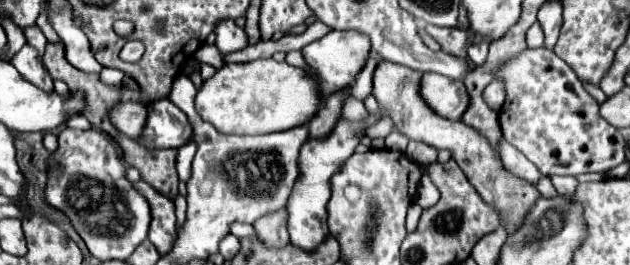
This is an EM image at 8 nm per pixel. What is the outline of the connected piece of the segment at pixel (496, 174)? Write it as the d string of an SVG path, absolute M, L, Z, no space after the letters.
M380 61L378 67L376 67L376 71L374 71L372 95L380 103L382 111L394 121L396 131L400 131L402 135L406 135L412 141L430 143L438 151L448 149L452 153L452 159L466 173L466 177L476 187L476 191L480 193L480 197L486 203L490 203L490 205L494 205L494 207L500 209L500 223L506 227L508 233L512 233L516 227L522 225L522 219L524 219L526 211L540 197L540 193L536 191L534 185L524 183L522 179L510 175L502 167L502 163L498 163L498 159L496 159L494 149L490 147L490 143L476 129L464 125L462 121L450 121L450 119L438 117L422 101L422 97L418 93L420 77L422 77L422 73L418 73L418 71L410 69L410 67L396 65L396 63L390 63L390 61Z

